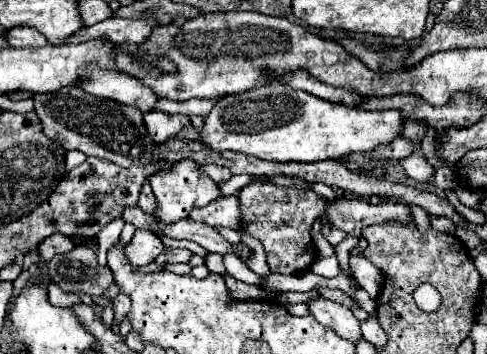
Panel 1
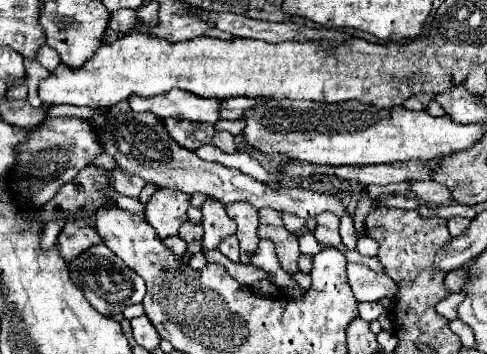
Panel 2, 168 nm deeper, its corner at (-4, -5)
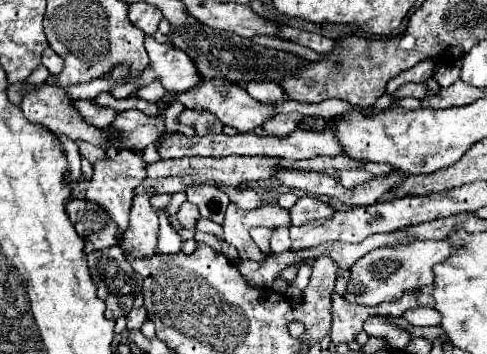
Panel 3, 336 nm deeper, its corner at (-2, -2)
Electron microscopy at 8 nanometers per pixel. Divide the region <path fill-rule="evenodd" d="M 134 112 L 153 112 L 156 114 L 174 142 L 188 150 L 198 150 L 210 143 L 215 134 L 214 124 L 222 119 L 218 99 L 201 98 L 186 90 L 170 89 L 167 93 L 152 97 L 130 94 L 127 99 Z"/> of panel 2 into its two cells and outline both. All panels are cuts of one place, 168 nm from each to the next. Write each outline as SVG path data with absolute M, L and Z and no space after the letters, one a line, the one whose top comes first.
M170 89L152 97L130 94L127 100L134 112L153 112L160 121L177 118L214 125L222 119L218 99L201 98L186 90Z
M166 118L161 123L172 140L188 150L198 150L200 146L209 144L215 134L214 125L207 122Z

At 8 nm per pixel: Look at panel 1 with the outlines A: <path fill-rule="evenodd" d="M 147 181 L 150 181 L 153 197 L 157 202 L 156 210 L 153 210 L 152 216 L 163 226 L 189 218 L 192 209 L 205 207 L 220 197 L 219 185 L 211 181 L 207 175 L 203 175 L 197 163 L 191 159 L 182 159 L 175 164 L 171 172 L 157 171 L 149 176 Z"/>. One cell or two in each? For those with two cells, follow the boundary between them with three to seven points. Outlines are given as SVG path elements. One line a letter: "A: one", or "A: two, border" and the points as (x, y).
A: one

